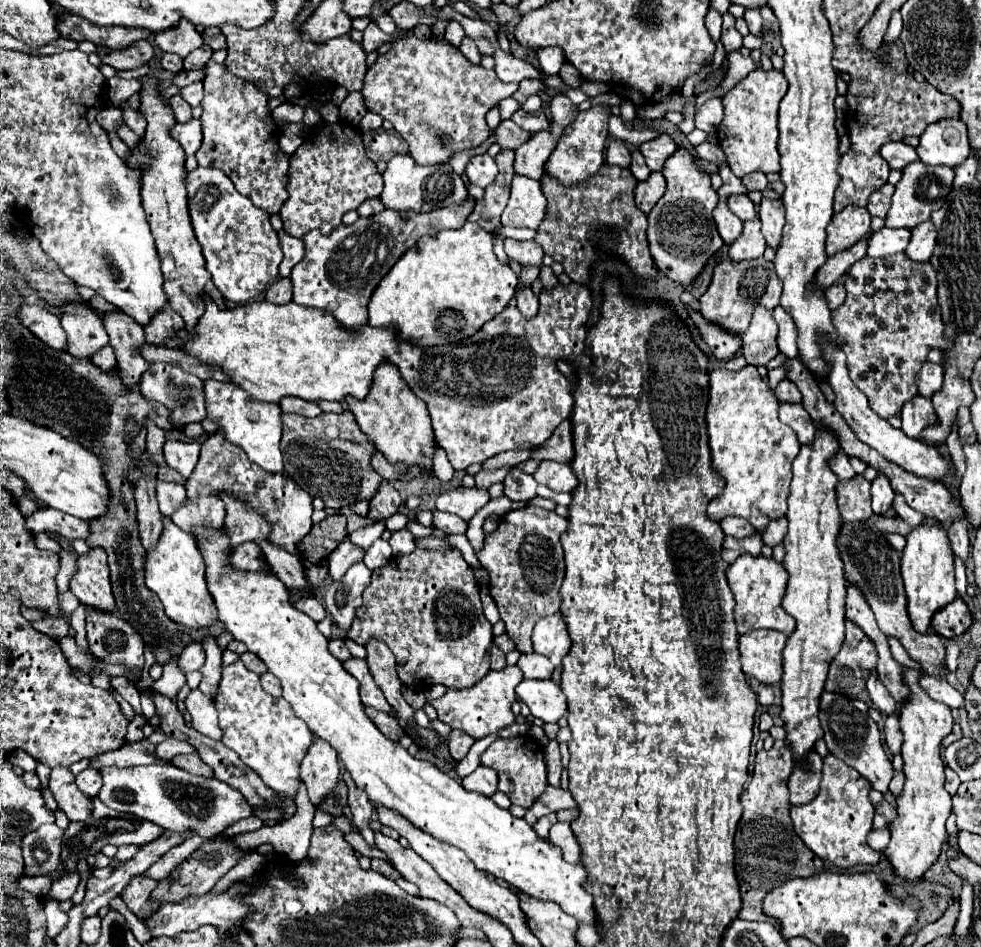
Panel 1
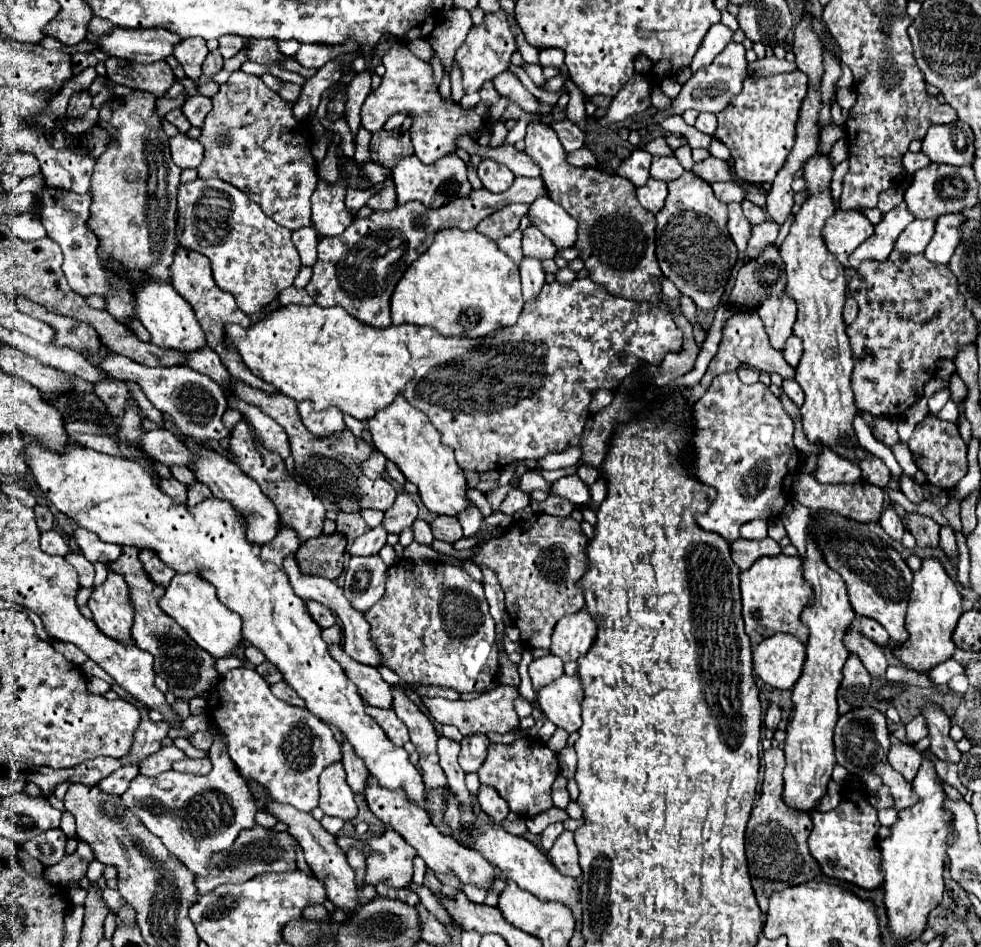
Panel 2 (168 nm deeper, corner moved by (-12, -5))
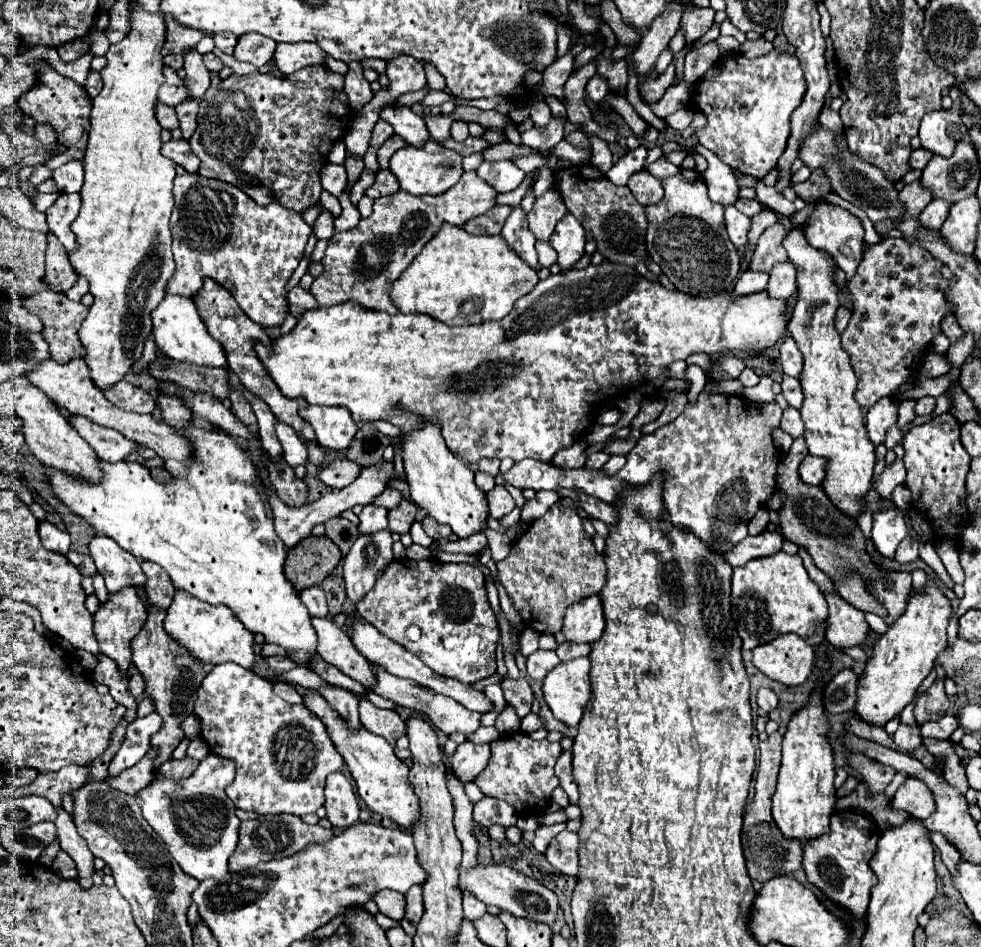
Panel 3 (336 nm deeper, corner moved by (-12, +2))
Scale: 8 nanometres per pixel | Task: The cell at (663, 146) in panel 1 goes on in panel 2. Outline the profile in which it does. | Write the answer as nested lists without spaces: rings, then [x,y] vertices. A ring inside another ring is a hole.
[[[670,155],[670,157],[654,157],[652,159],[652,169],[650,169],[650,175],[654,179],[660,179],[660,181],[674,181],[682,175],[684,167],[680,165],[680,161],[676,159],[676,155]]]

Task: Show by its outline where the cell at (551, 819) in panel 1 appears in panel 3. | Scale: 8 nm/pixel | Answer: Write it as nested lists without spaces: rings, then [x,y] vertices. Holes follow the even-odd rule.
[[[554,824],[554,826],[540,826],[536,832],[534,832],[534,840],[532,840],[532,846],[538,850],[538,852],[546,852],[550,840],[554,836],[558,836],[558,832],[562,832],[566,828],[566,824]]]

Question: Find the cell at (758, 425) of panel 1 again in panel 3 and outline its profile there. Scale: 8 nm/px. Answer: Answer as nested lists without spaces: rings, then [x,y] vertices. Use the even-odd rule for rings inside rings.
[[[708,390],[700,392],[698,402],[692,406],[688,404],[686,410],[670,424],[658,428],[656,432],[642,436],[634,450],[628,454],[624,468],[620,468],[616,474],[608,474],[604,470],[588,470],[588,468],[560,468],[548,462],[540,462],[534,458],[528,458],[524,462],[516,462],[508,472],[502,474],[502,478],[512,484],[518,490],[532,488],[532,490],[576,490],[582,494],[588,494],[592,498],[598,498],[606,504],[618,506],[622,498],[624,486],[646,486],[650,484],[654,474],[664,476],[664,508],[666,516],[674,526],[690,530],[696,538],[700,538],[710,550],[718,554],[726,554],[732,550],[738,542],[746,538],[746,524],[752,520],[752,516],[764,506],[764,502],[774,494],[776,490],[776,468],[782,458],[780,450],[776,450],[772,442],[772,428],[780,424],[782,408],[778,404],[764,404],[764,408],[758,412],[756,402],[750,402],[746,398],[728,396],[728,394],[708,394]]]

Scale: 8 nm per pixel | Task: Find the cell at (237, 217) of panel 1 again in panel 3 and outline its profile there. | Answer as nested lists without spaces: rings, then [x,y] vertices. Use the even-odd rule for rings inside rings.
[[[182,174],[174,180],[174,210],[170,216],[172,230],[172,252],[176,270],[166,284],[166,294],[180,294],[194,298],[202,288],[204,278],[212,278],[220,286],[224,286],[246,316],[260,324],[262,328],[282,326],[288,314],[288,298],[286,298],[286,282],[294,274],[296,266],[304,258],[306,242],[312,234],[312,226],[302,220],[302,214],[280,206],[278,202],[270,202],[268,206],[256,204],[248,198],[240,188],[232,184],[224,184],[220,180],[200,178],[198,174]]]

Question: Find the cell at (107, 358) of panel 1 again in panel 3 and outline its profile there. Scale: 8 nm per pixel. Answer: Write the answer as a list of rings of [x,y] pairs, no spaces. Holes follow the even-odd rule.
[[[120,380],[112,390],[106,390],[104,396],[114,406],[120,406],[122,410],[128,410],[128,412],[152,414],[154,408],[156,408],[156,402],[154,402],[154,398],[148,392],[144,392],[142,388],[130,384],[126,380]]]

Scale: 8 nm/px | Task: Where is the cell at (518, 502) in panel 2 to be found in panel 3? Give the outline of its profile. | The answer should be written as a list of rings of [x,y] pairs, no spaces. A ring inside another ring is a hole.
[[[496,486],[494,490],[490,490],[488,494],[488,508],[490,508],[490,516],[500,520],[504,518],[504,514],[510,514],[516,504],[514,504],[514,498],[508,494],[508,490],[504,486]]]

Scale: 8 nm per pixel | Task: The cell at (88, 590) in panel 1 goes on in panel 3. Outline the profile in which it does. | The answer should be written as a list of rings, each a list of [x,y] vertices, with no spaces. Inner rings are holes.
[[[124,590],[124,594],[110,594],[110,600],[100,606],[100,610],[94,614],[94,634],[100,642],[100,654],[112,658],[118,664],[118,670],[122,674],[128,674],[128,668],[132,666],[132,648],[130,642],[138,636],[146,622],[146,606],[138,598],[136,590]]]

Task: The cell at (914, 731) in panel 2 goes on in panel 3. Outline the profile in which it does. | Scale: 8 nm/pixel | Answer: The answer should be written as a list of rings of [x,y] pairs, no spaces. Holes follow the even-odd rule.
[[[938,678],[926,692],[922,692],[916,698],[914,716],[916,716],[916,722],[922,726],[928,720],[940,720],[942,716],[946,716],[948,708],[950,708],[950,702],[944,692],[944,678]]]

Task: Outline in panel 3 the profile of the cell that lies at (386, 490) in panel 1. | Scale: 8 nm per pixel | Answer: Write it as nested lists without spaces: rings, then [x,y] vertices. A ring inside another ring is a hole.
[[[404,498],[400,502],[400,506],[396,506],[388,512],[388,528],[396,534],[410,532],[410,526],[414,522],[414,512],[416,512],[416,504],[412,500]]]

